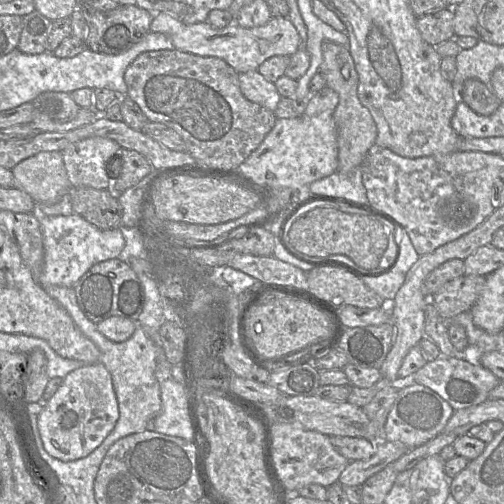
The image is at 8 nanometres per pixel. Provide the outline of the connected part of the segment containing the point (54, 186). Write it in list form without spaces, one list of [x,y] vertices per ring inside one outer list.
[[[40,152],[24,159],[12,168],[14,187],[26,192],[36,203],[54,204],[66,193],[70,194],[71,184],[64,166],[61,152]]]

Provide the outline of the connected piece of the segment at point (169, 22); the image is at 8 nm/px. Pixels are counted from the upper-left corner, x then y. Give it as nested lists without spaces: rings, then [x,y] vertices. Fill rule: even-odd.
[[[158,13],[151,25],[150,32],[167,35],[176,50],[203,57],[217,57],[224,60],[238,74],[256,71],[267,59],[277,55],[291,56],[302,47],[302,40],[288,17],[272,17],[265,25],[243,28],[235,22],[224,28],[215,28],[207,21],[185,24],[167,13]]]

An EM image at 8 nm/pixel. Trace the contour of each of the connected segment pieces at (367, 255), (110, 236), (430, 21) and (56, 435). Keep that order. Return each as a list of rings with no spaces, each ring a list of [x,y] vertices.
[[[315,201],[300,209],[285,225],[282,243],[301,260],[339,263],[363,275],[389,271],[399,254],[390,223],[366,211],[328,201]]]
[[[75,213],[69,216],[33,215],[39,220],[43,235],[44,267],[38,283],[44,289],[52,285],[74,287],[92,266],[118,258],[124,249],[125,240],[120,229],[100,230]]]
[[[450,7],[417,18],[417,28],[422,38],[432,46],[453,39],[454,9]]]
[[[97,362],[68,373],[55,394],[45,403],[38,416],[38,430],[49,455],[64,462],[88,456],[114,429],[119,408],[112,376]]]

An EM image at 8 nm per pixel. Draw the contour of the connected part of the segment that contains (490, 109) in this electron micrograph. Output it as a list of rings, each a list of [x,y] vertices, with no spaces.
[[[467,79],[460,88],[460,97],[477,114],[490,116],[501,105],[490,86],[478,79]]]

